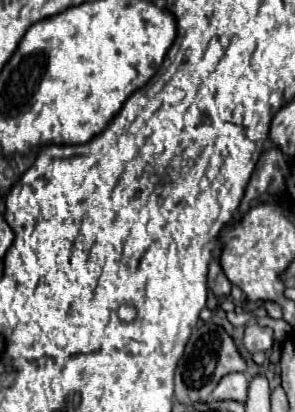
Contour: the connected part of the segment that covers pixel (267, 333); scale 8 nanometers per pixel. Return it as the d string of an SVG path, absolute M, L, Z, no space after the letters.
M251 322L245 328L243 344L245 344L247 352L251 352L251 354L255 354L255 352L267 352L273 346L273 330L271 328L263 328L263 326Z

